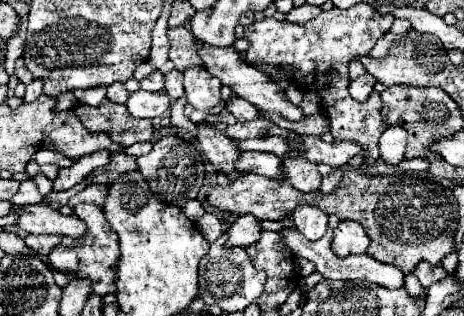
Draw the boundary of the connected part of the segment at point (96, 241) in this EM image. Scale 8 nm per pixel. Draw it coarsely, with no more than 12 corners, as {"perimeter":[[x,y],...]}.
{"perimeter":[[78,204],[86,236],[64,236],[48,254],[58,272],[116,290],[118,236],[102,208]]}

